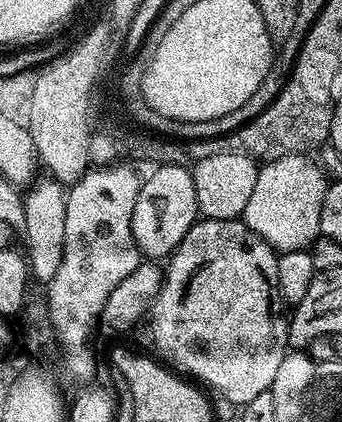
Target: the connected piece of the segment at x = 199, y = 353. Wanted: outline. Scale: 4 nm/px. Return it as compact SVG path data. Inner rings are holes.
M198 218L181 244L168 256L163 267L161 288L149 309L147 324L153 334L153 343L157 346L156 354L178 372L186 376L194 375L189 376L194 380L202 379L214 392L229 397L238 405L270 390L275 381L275 373L279 373L279 365L287 354L286 328L277 327L277 257L278 252L267 241L260 239L241 219Z

